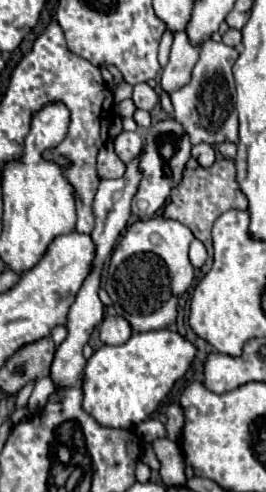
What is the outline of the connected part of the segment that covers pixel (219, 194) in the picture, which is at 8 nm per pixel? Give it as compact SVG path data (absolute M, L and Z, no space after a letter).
M220 159L220 161L214 161L214 165L210 165L210 167L186 169L182 183L172 189L170 203L162 209L162 217L180 221L194 233L196 239L200 239L204 243L204 247L208 249L208 261L200 267L200 271L206 275L212 267L212 237L210 237L212 223L218 219L218 215L222 215L228 209L246 209L246 207L248 207L248 201L236 183L234 161Z

